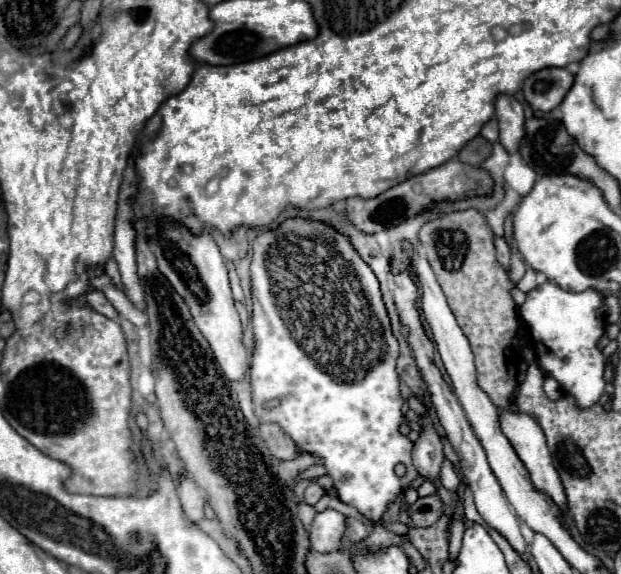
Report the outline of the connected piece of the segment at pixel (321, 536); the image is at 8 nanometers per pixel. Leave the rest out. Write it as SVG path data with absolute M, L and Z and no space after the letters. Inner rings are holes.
M328 508L320 514L316 514L312 522L310 540L316 552L338 552L344 550L344 532L346 532L346 516Z

